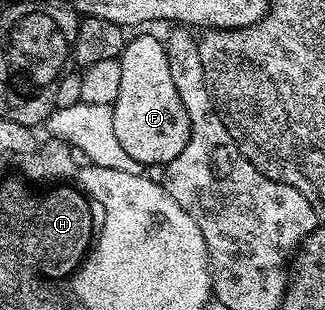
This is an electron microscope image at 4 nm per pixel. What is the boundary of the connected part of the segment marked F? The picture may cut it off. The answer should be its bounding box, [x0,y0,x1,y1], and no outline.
[112,35,190,165]

